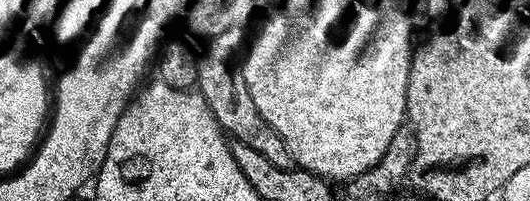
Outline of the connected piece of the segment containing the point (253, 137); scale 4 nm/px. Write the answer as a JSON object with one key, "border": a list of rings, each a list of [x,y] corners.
{"border":[[[237,27],[228,28],[214,33],[208,38],[206,45],[209,46],[203,51],[200,50],[197,59],[197,89],[201,98],[205,100],[207,107],[211,107],[215,119],[232,140],[247,143],[247,147],[259,151],[259,155],[263,155],[263,159],[270,163],[275,163],[275,167],[292,169],[293,156],[291,151],[287,151],[287,143],[283,143],[283,139],[269,126],[267,119],[259,115],[259,107],[255,107],[251,91],[247,91],[247,83],[239,68],[239,50],[243,45],[242,30]]]}

